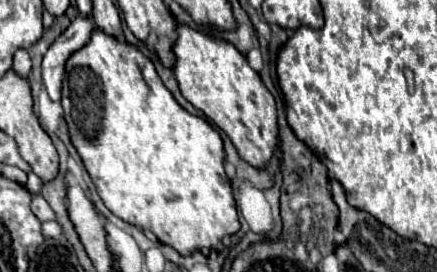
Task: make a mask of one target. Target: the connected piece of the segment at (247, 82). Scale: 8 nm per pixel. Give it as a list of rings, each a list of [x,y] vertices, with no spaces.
[[[186,23],[176,25],[172,53],[176,57],[172,73],[182,95],[230,137],[244,161],[254,167],[264,165],[272,157],[278,141],[276,103],[246,57],[226,39],[190,29]]]

